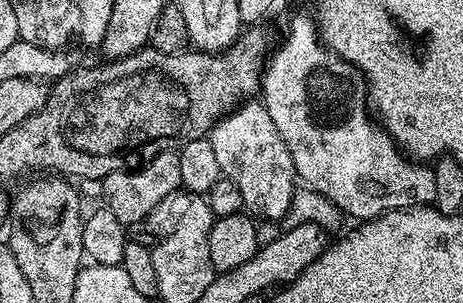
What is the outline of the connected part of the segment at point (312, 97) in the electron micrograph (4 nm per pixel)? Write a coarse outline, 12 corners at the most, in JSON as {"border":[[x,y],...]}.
{"border":[[296,21],[260,100],[297,179],[347,217],[435,203],[366,82]]}

